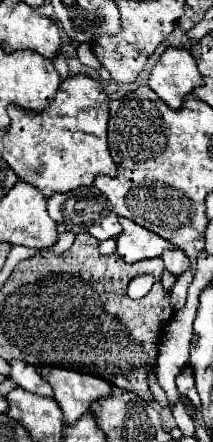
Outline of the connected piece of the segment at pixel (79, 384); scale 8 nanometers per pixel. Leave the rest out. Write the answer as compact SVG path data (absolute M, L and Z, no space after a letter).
M40 367L40 375L52 385L54 399L58 401L66 425L76 423L88 409L90 403L110 395L112 385L100 377L70 371L64 367Z

